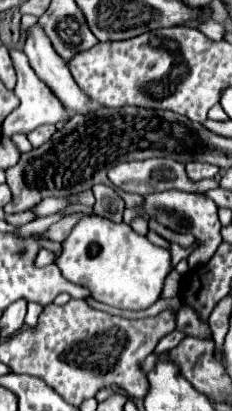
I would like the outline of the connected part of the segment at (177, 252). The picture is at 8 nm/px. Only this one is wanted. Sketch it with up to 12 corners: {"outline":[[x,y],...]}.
{"outline":[[198,241],[186,249],[178,244],[170,244],[171,262],[174,268],[186,259],[198,246]]}

